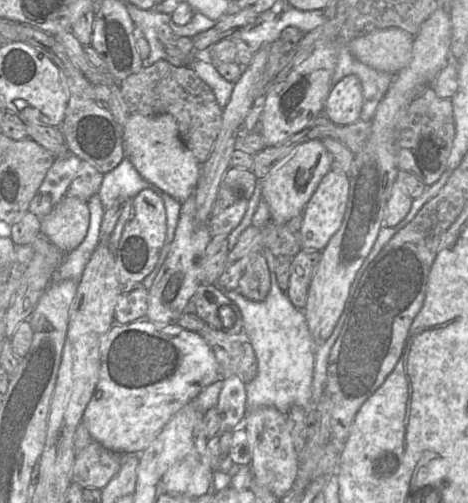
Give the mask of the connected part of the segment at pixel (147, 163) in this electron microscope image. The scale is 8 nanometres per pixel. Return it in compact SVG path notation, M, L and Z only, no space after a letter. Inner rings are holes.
M131 114L123 128L123 150L139 174L163 193L180 203L194 194L202 165L183 143L174 116Z

